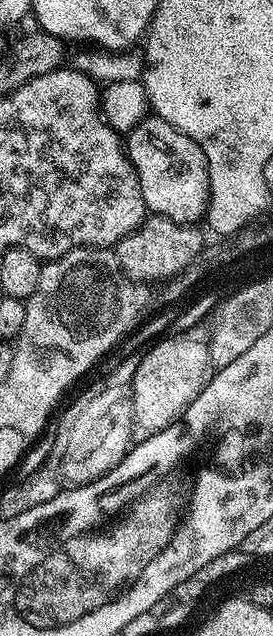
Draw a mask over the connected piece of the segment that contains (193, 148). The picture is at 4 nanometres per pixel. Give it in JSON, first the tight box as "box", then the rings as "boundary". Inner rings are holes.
{"box":[126,116,208,224],"boundary":[[[145,116],[126,134],[126,149],[140,181],[145,211],[178,224],[196,224],[207,215],[208,165],[202,148],[190,136],[166,120]]]}

